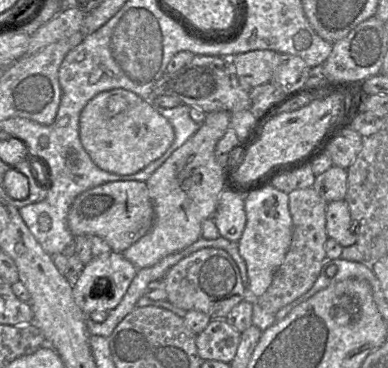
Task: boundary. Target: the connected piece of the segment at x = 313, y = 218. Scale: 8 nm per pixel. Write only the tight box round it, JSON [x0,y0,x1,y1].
[257,187,327,314]

